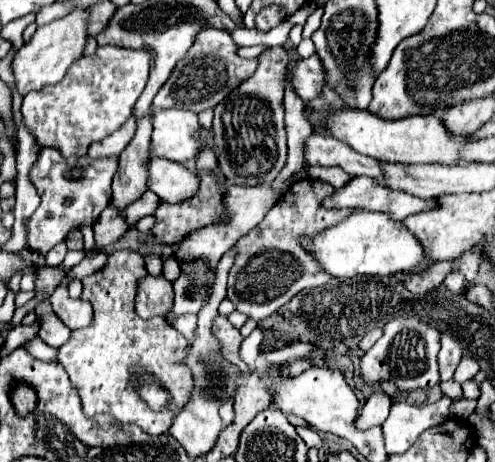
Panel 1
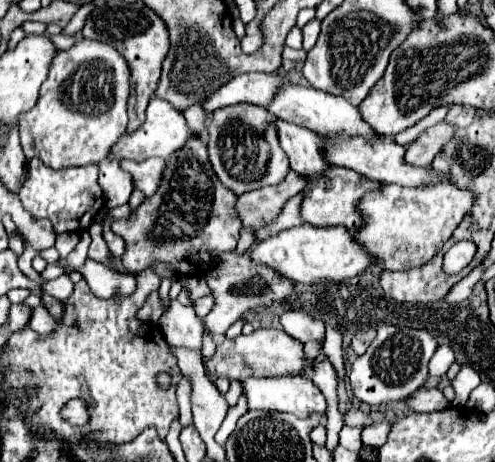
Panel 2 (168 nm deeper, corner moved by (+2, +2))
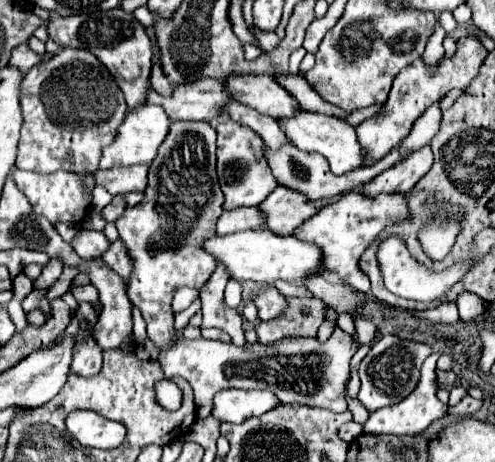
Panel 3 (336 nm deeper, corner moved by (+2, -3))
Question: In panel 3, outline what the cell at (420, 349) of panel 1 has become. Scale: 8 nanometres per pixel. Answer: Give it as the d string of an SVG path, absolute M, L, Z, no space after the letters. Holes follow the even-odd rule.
M382 335L380 341L370 349L370 353L362 359L362 363L358 367L358 375L360 375L360 381L362 381L358 401L370 413L380 409L380 407L400 403L406 395L410 395L414 391L414 387L418 383L420 367L430 353L432 353L432 349L424 343L406 341L406 339L400 339L400 337L394 337L394 335Z

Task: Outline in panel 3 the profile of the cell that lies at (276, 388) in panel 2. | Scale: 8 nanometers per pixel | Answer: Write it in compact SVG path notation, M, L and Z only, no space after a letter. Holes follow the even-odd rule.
M236 387L222 389L212 399L212 417L222 423L242 423L250 417L274 409L280 401L270 391L242 391Z

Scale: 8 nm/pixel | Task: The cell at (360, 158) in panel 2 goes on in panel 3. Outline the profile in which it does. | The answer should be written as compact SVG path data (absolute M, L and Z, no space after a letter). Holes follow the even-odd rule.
M296 111L292 117L280 117L278 119L282 131L286 133L286 137L300 149L300 151L308 151L308 153L320 153L328 159L330 169L334 175L344 175L346 171L358 169L362 167L362 149L358 147L358 139L356 139L356 131L352 125L348 125L346 121L332 117L332 115L324 115L324 113L312 113L312 111Z

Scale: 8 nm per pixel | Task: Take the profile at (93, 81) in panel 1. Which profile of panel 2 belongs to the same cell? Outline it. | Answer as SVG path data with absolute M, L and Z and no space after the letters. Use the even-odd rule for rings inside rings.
M80 40L70 50L60 50L46 84L42 84L36 106L20 114L18 120L26 158L36 156L54 170L98 164L126 132L128 98L130 66L114 46L96 40Z

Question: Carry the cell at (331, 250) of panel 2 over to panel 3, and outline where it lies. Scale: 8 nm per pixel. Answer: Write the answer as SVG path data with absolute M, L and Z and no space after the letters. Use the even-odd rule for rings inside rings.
M240 231L232 235L214 235L202 241L202 249L210 253L220 265L228 269L230 279L250 279L256 283L274 283L276 279L288 283L302 283L314 271L320 271L322 255L312 243L302 243L294 237L270 235L270 231Z

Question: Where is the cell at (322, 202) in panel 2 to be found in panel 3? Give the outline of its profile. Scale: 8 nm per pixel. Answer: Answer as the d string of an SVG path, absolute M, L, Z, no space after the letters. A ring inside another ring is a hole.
M276 187L260 205L260 213L264 215L264 229L272 231L274 235L290 235L302 219L308 219L318 211L318 207L324 207L334 199L320 199L318 203L306 203L298 191L286 191L286 187Z

